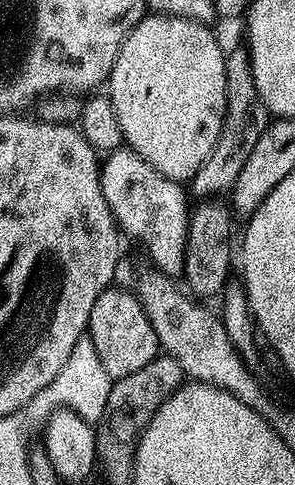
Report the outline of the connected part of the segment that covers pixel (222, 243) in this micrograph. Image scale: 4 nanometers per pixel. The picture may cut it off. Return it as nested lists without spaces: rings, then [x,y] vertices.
[[[202,200],[197,203],[190,216],[190,231],[186,233],[186,269],[184,286],[195,299],[217,299],[231,281],[230,274],[230,233],[234,222],[230,219],[232,210],[222,200]]]

